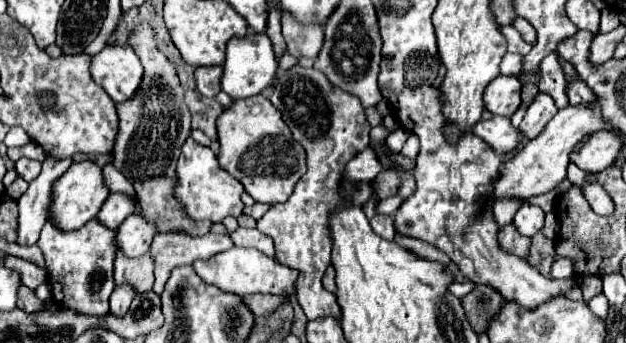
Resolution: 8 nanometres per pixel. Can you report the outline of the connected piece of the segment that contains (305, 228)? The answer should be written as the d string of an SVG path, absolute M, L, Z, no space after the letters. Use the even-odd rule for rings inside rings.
M296 65L280 73L276 87L270 93L270 101L276 109L280 109L294 139L306 149L308 171L296 183L296 189L286 203L272 205L262 215L262 219L258 219L258 229L274 239L274 259L298 271L294 287L298 303L304 309L308 321L324 315L340 317L336 295L324 291L320 281L326 267L330 265L332 251L328 213L340 207L338 185L346 163L370 145L370 123L366 121L360 99L328 83L326 75L314 67L306 69Z

